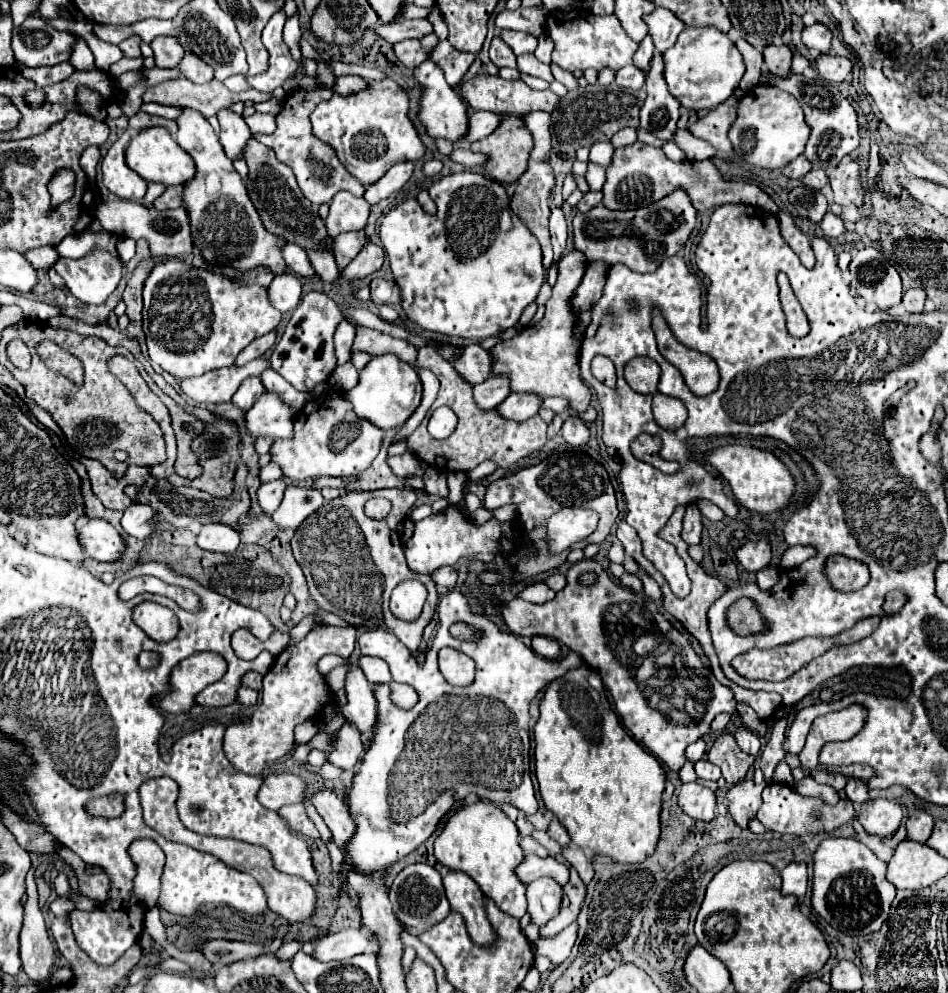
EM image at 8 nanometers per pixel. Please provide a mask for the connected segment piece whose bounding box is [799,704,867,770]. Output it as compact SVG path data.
M853 704L853 706L843 708L839 712L831 712L831 714L819 716L811 724L811 730L809 730L809 736L807 736L807 744L805 744L803 752L799 754L801 766L805 770L813 770L817 766L819 752L821 752L821 748L827 742L853 738L861 730L861 726L865 722L865 714L867 712L861 706Z

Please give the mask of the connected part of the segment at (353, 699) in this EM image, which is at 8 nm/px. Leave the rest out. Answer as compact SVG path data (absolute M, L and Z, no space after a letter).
M353 666L347 682L347 704L343 706L343 716L355 724L363 734L371 732L377 724L377 702L373 696L373 686L367 682L359 666Z

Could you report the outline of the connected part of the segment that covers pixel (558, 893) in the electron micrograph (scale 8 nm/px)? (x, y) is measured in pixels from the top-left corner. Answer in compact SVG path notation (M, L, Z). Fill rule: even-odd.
M539 878L527 884L527 912L531 916L531 924L543 928L551 918L555 918L561 910L563 888L551 878Z

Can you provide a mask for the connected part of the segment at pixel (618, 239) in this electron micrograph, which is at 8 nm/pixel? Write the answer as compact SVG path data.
M677 188L673 194L639 210L615 212L605 210L603 206L595 206L585 214L577 212L573 218L573 248L583 252L587 262L621 262L633 272L655 272L665 258L675 256L685 246L695 224L697 210L693 208L685 190Z

